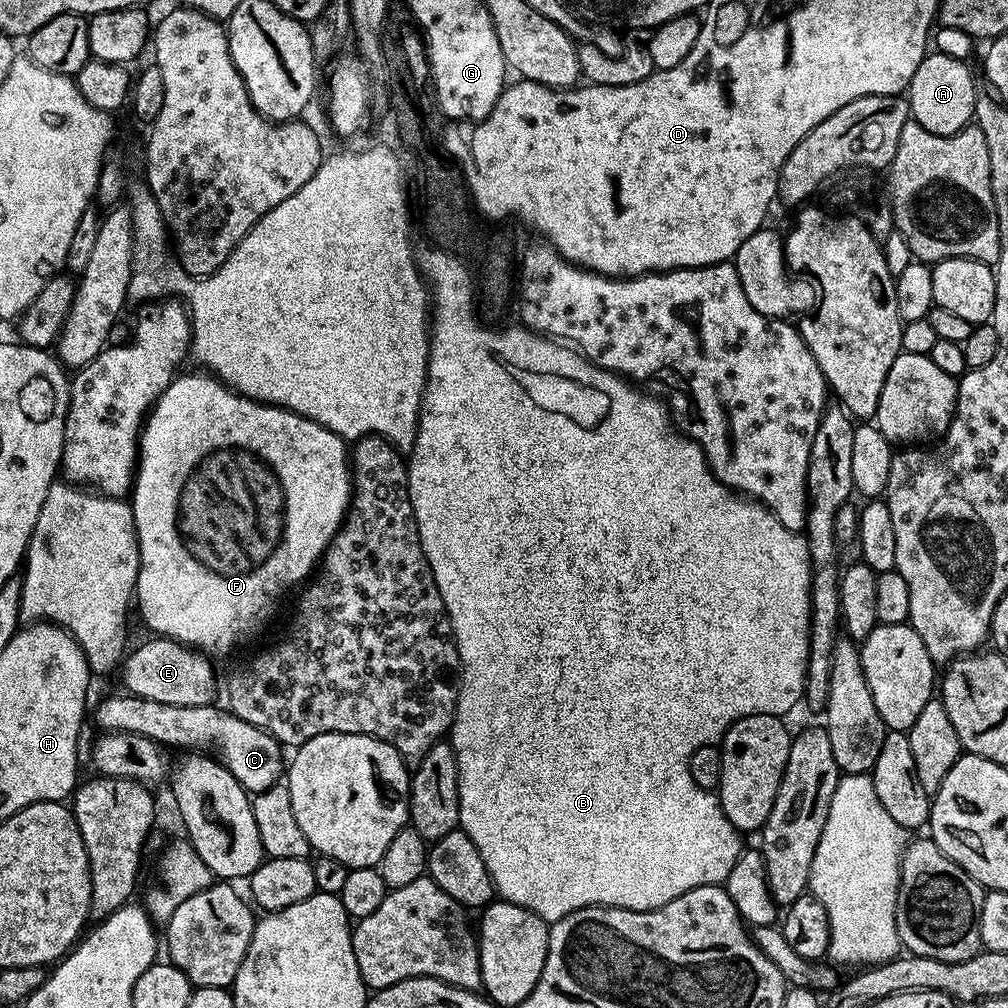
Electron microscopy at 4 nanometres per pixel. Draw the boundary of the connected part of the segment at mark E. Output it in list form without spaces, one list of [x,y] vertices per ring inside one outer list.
[[[167,636],[148,638],[145,644],[140,644],[136,649],[129,651],[122,661],[122,673],[124,672],[124,684],[131,695],[149,700],[150,702],[166,702],[170,706],[206,706],[215,701],[216,696],[216,672],[205,653],[188,647],[187,644],[179,644],[176,640],[170,640]]]

